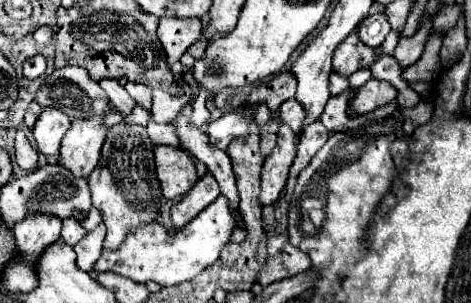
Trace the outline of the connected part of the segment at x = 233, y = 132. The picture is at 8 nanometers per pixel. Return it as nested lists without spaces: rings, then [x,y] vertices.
[[[225,113],[221,119],[207,125],[207,137],[211,137],[211,143],[215,143],[215,147],[225,151],[233,139],[247,135],[247,129],[249,117],[241,113]]]

